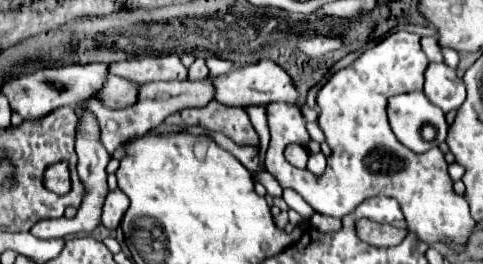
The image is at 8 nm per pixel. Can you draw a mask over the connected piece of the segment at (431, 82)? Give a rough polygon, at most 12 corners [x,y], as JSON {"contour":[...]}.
{"contour":[[428,64],[424,94],[444,112],[458,110],[466,88],[446,64]]}

